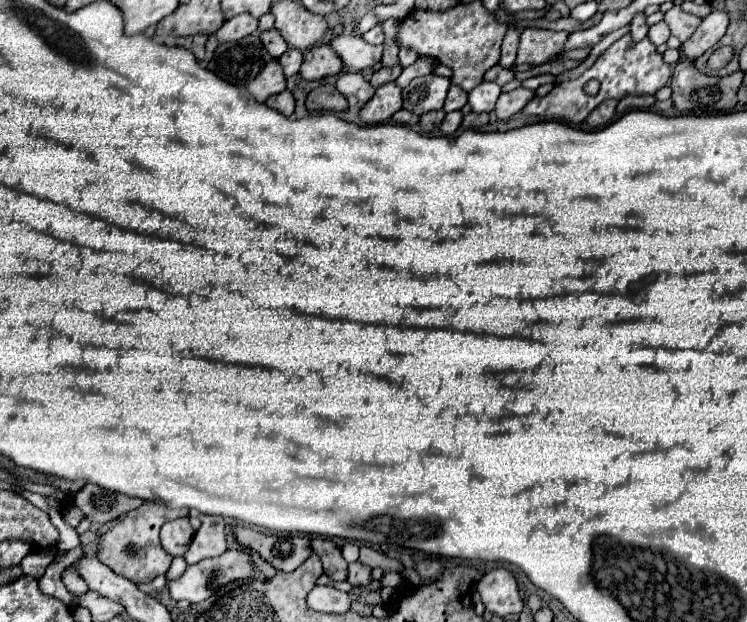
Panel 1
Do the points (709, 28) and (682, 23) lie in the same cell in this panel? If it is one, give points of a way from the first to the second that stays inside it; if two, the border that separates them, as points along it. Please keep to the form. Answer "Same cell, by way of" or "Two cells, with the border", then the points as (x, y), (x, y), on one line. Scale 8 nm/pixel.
Two cells, with the border (683, 43), (685, 42), (685, 40), (688, 40), (693, 35), (693, 32), (695, 32), (695, 30), (699, 27), (699, 24), (701, 23), (702, 19)

